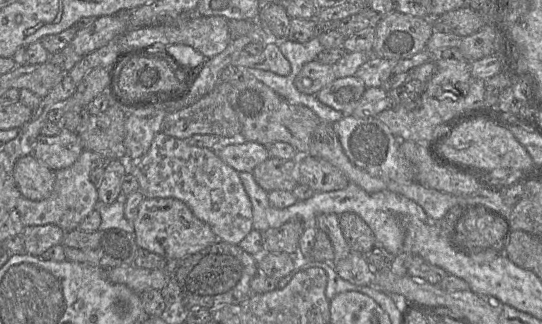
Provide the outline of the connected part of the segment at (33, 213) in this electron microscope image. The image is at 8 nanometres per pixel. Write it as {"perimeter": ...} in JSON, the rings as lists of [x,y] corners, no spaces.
{"perimeter":[[[83,150],[77,161],[70,167],[55,171],[55,183],[51,195],[40,201],[23,197],[17,200],[16,208],[24,226],[43,226],[54,224],[65,232],[77,229],[79,224],[98,203],[97,188],[90,181],[90,173],[97,167],[105,166],[107,160],[101,155],[89,150]]]}

